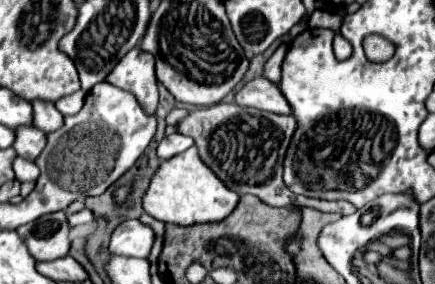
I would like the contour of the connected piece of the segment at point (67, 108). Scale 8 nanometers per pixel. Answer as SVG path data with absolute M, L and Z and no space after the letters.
M78 89L76 93L72 93L72 95L68 95L68 97L62 97L62 99L58 99L56 101L56 107L58 107L58 111L60 113L64 113L64 115L74 115L80 107L82 107L82 103L84 103L84 91L82 89Z

